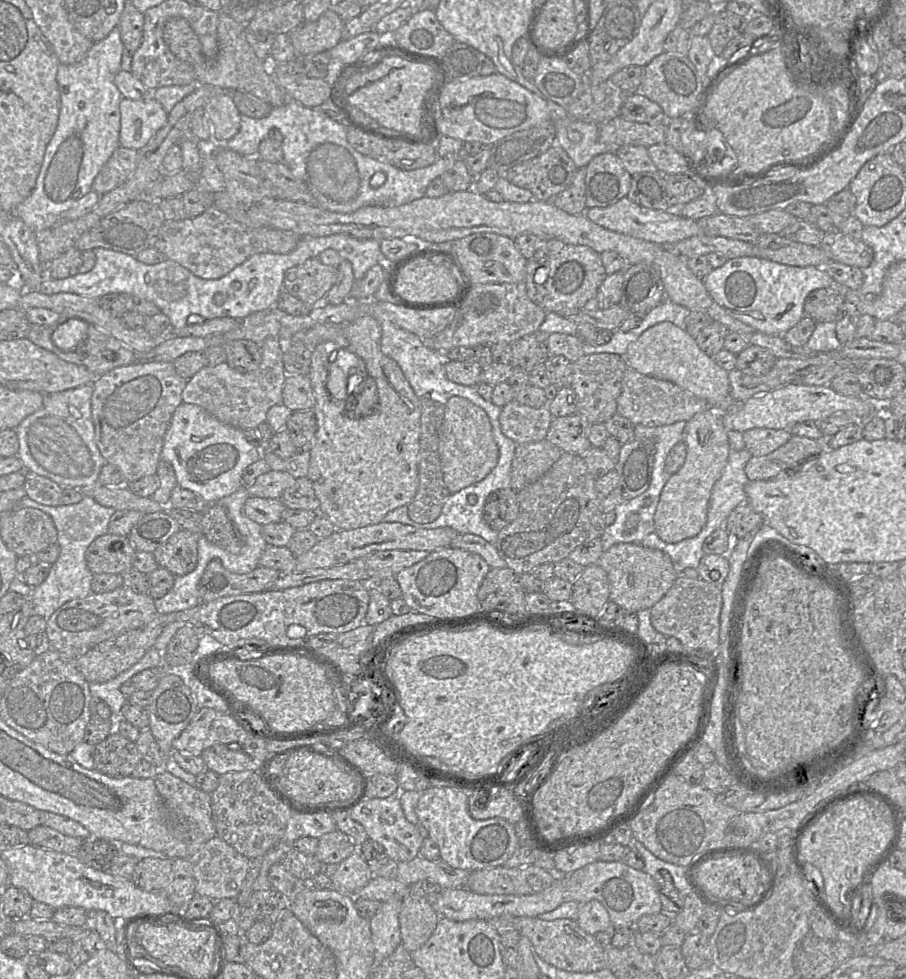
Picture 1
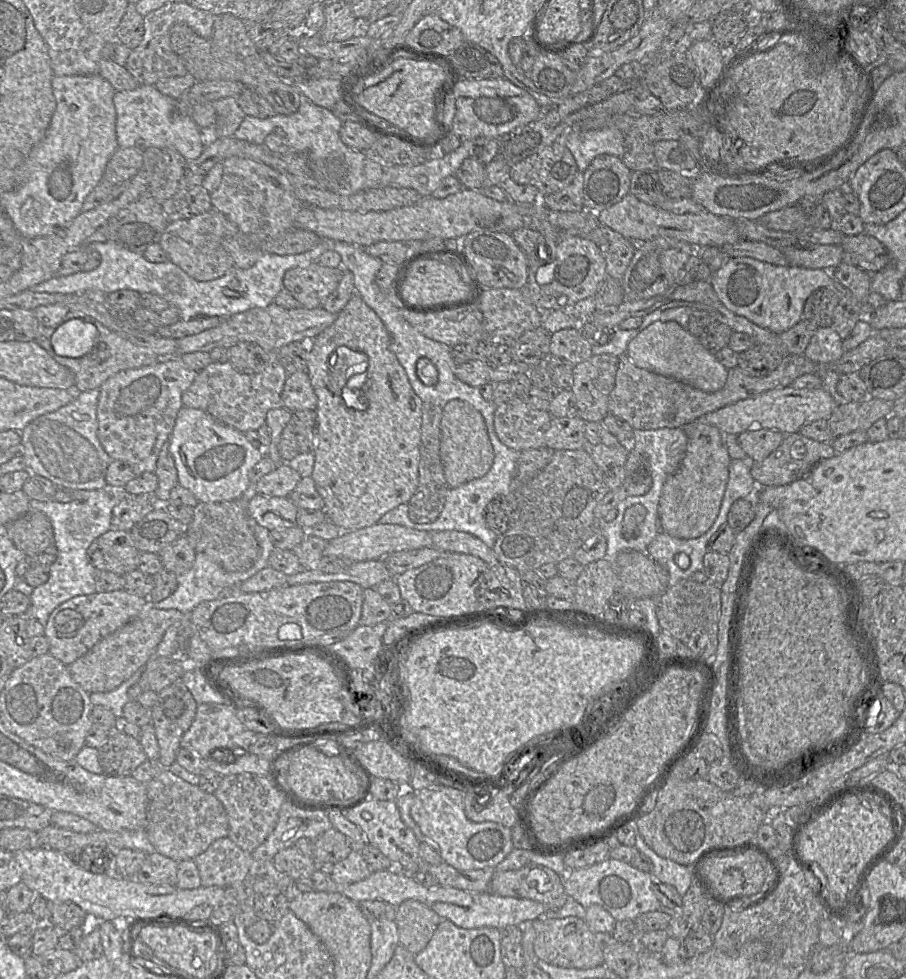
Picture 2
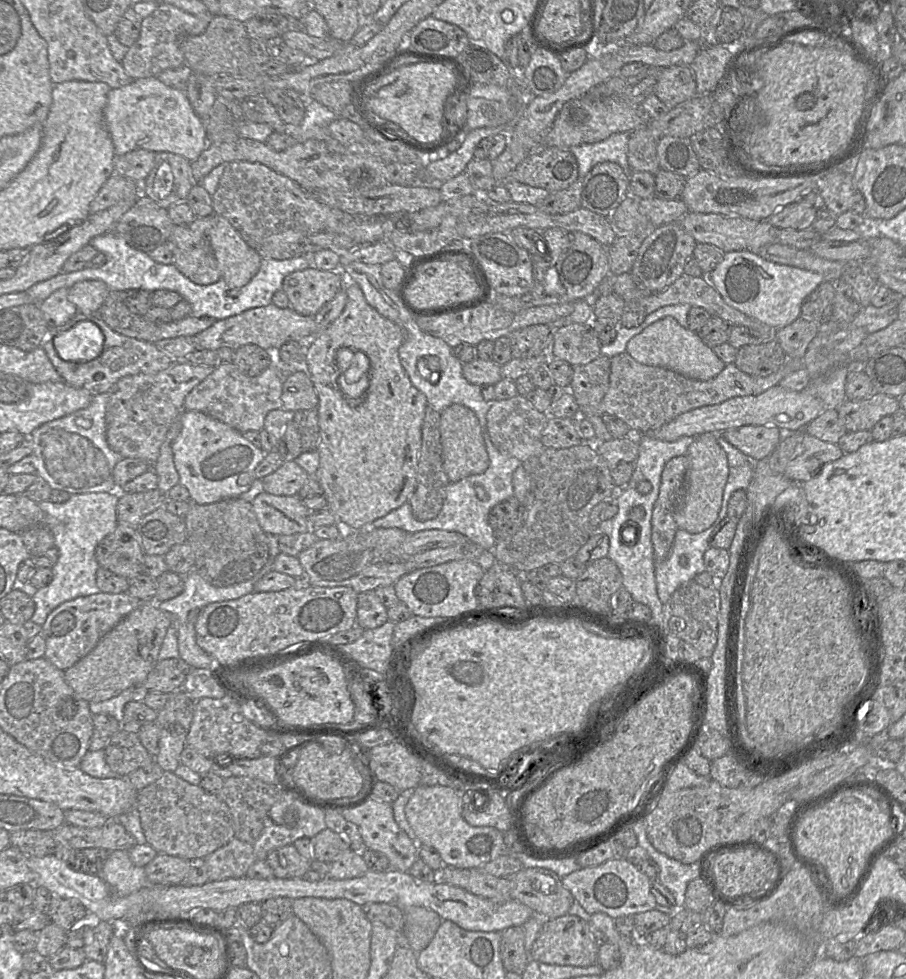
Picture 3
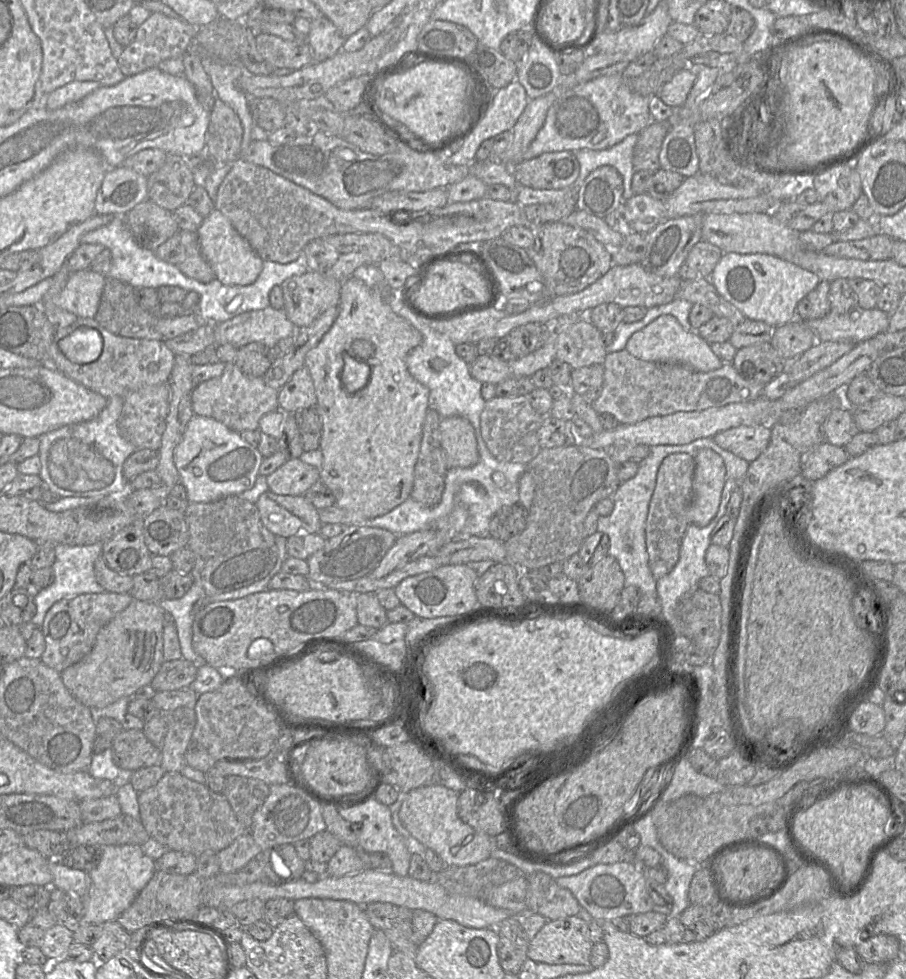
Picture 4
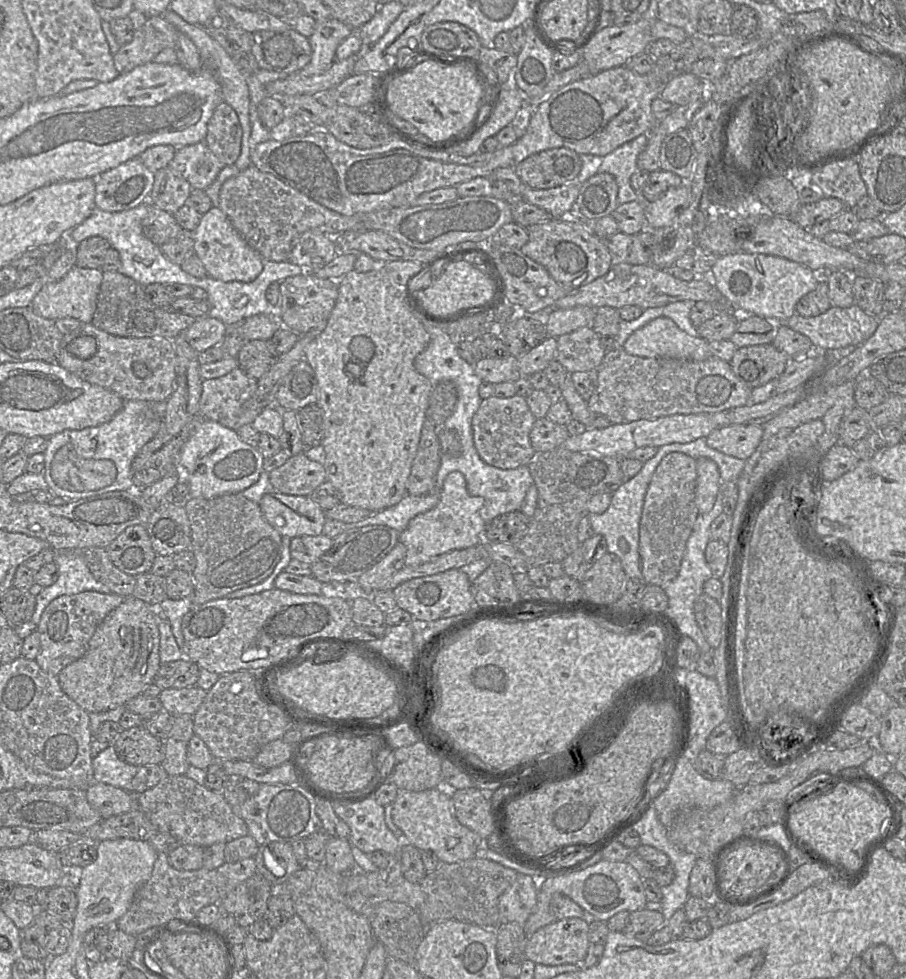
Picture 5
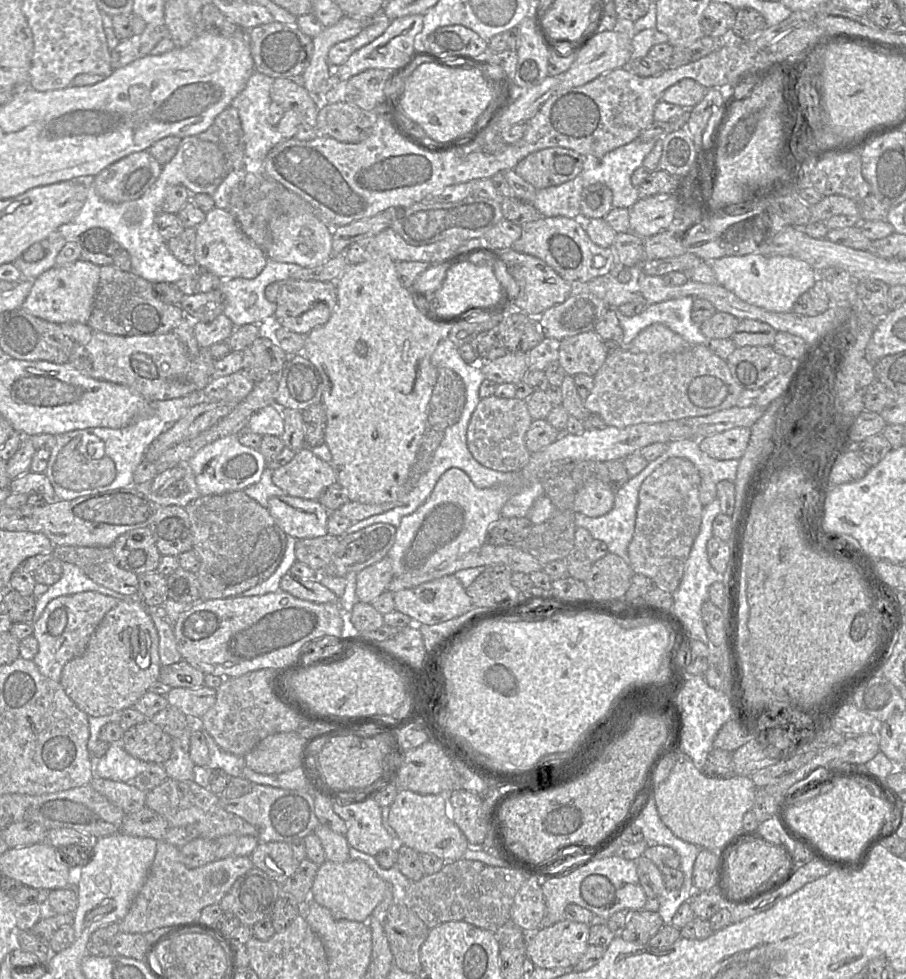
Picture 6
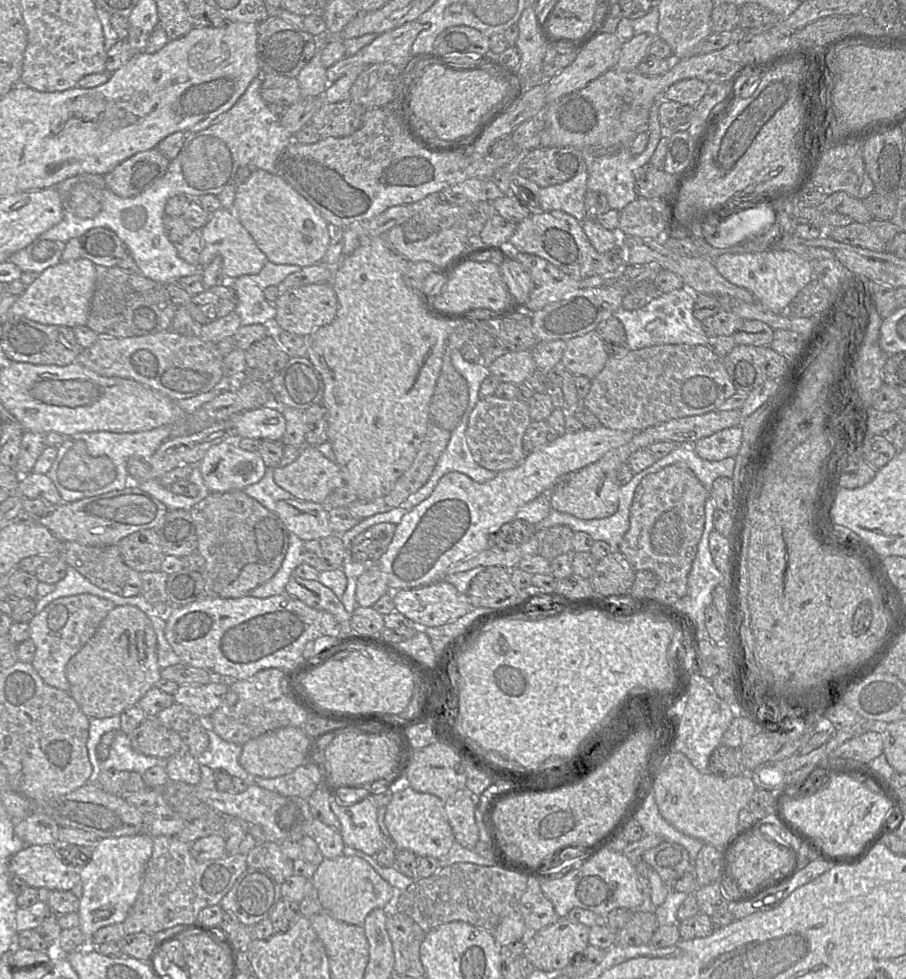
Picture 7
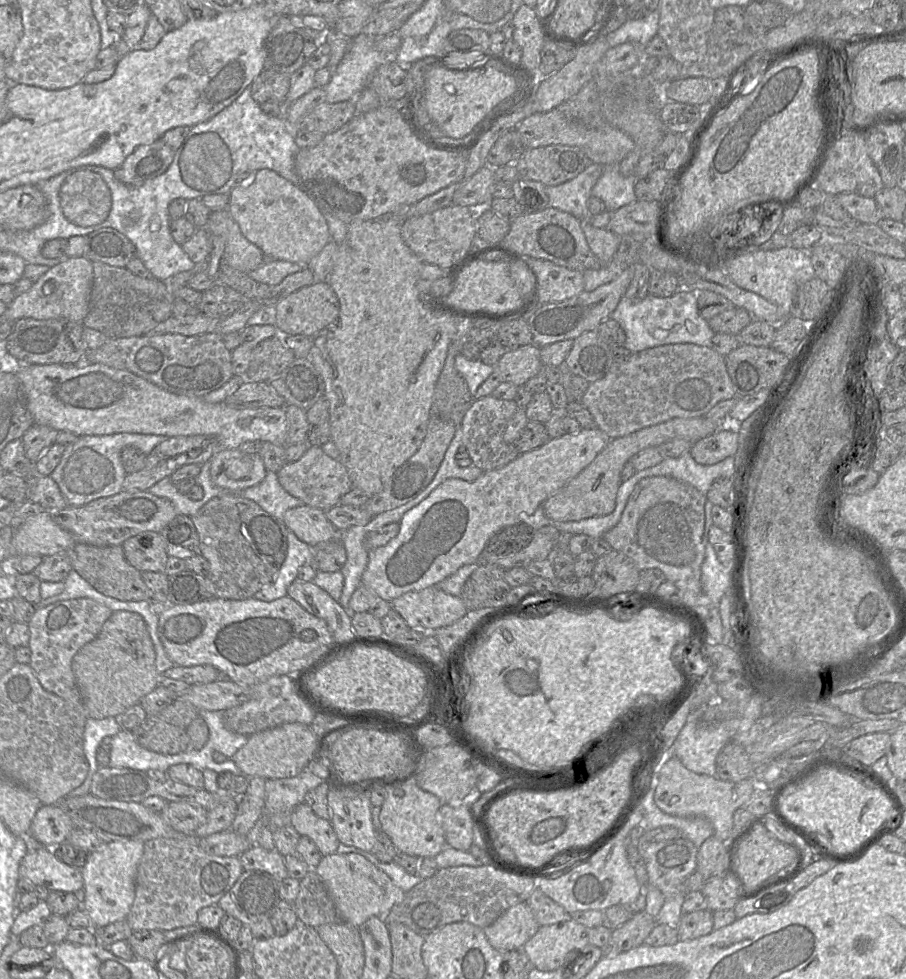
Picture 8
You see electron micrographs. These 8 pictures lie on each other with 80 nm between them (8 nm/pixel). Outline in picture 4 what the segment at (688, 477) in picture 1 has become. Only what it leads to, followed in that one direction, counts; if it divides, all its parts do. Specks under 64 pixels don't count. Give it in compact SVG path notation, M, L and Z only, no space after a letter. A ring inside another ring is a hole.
M705 448L697 452L693 476L693 497L689 510L690 523L704 527L716 515L726 482L726 468L722 457Z

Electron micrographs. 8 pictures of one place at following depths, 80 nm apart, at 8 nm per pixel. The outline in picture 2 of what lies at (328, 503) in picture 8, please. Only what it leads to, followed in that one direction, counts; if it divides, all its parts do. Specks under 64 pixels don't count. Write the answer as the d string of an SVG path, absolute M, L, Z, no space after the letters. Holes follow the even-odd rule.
M286 464L277 465L255 484L257 493L264 496L288 497L301 480L300 474Z

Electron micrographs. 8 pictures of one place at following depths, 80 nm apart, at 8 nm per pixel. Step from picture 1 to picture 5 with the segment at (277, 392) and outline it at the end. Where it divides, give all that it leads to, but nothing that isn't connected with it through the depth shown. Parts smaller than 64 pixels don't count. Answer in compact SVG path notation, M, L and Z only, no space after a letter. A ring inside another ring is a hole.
M239 367L222 377L204 380L199 402L199 414L203 419L216 421L235 431L244 425L251 425L266 408L266 404L257 401L257 381L253 377L248 377Z

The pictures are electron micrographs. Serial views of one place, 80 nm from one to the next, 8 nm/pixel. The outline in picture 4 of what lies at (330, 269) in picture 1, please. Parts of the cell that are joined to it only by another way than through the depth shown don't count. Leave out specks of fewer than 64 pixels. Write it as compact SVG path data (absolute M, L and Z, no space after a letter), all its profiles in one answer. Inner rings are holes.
M311 270L284 280L281 288L287 318L298 329L311 325L328 308L339 308L342 281Z

